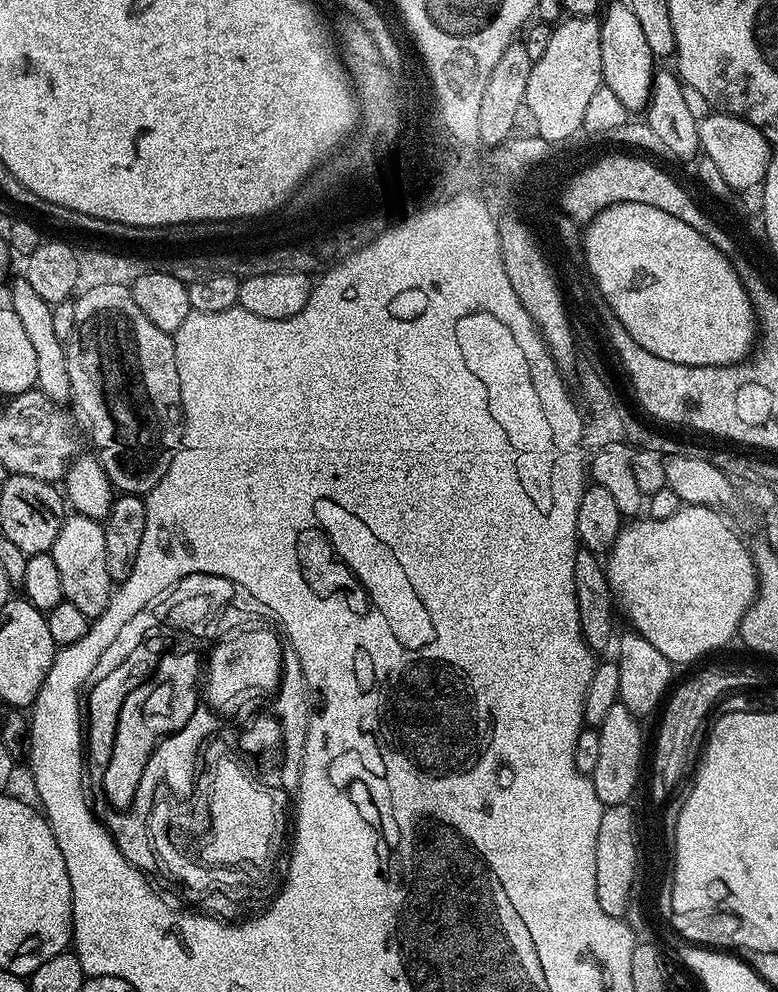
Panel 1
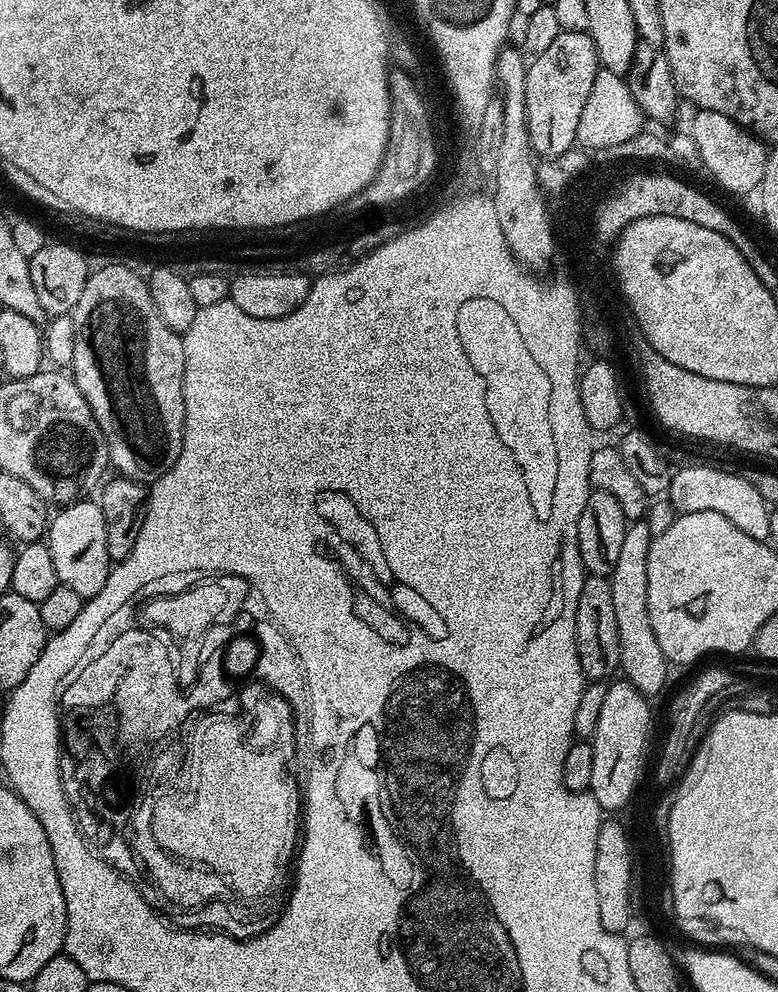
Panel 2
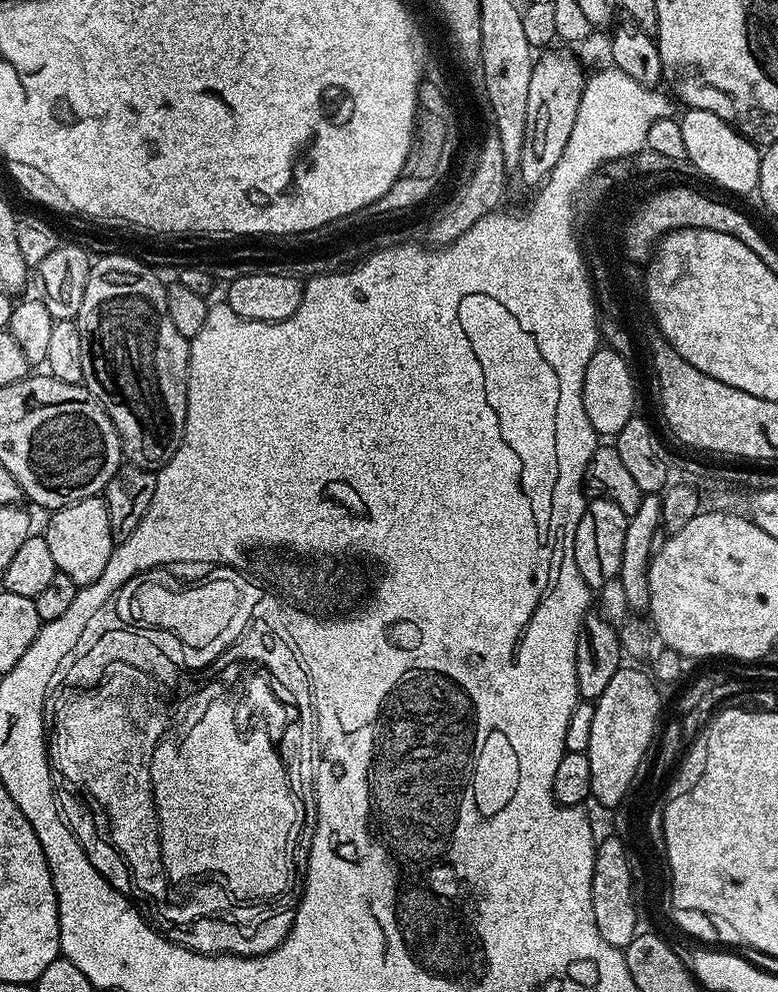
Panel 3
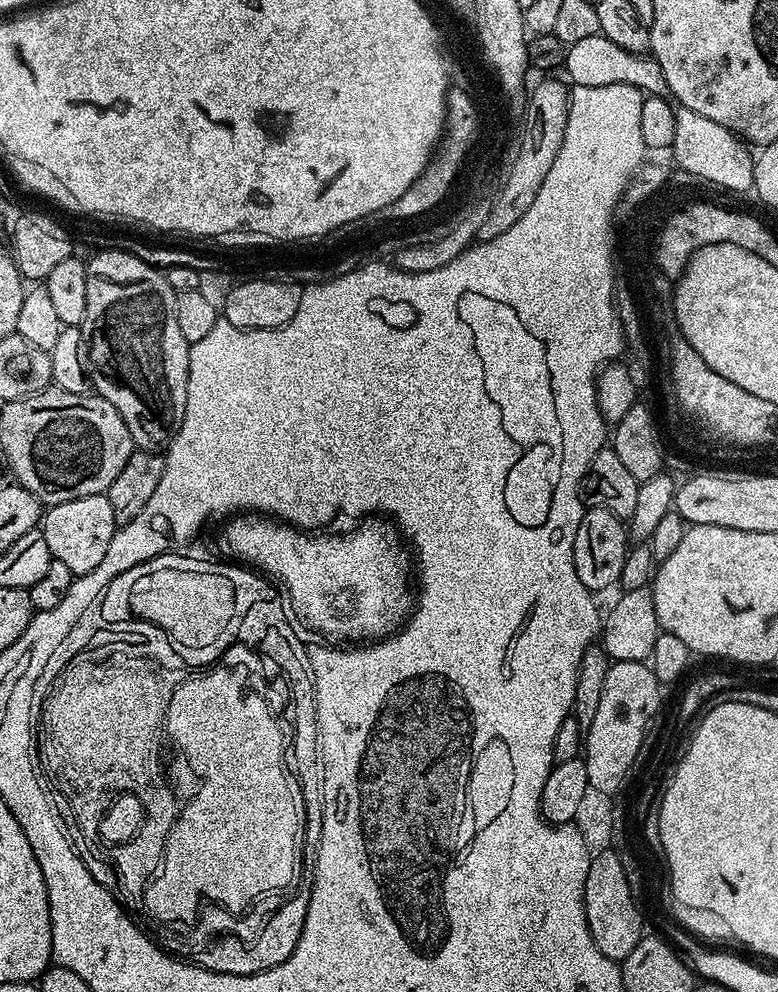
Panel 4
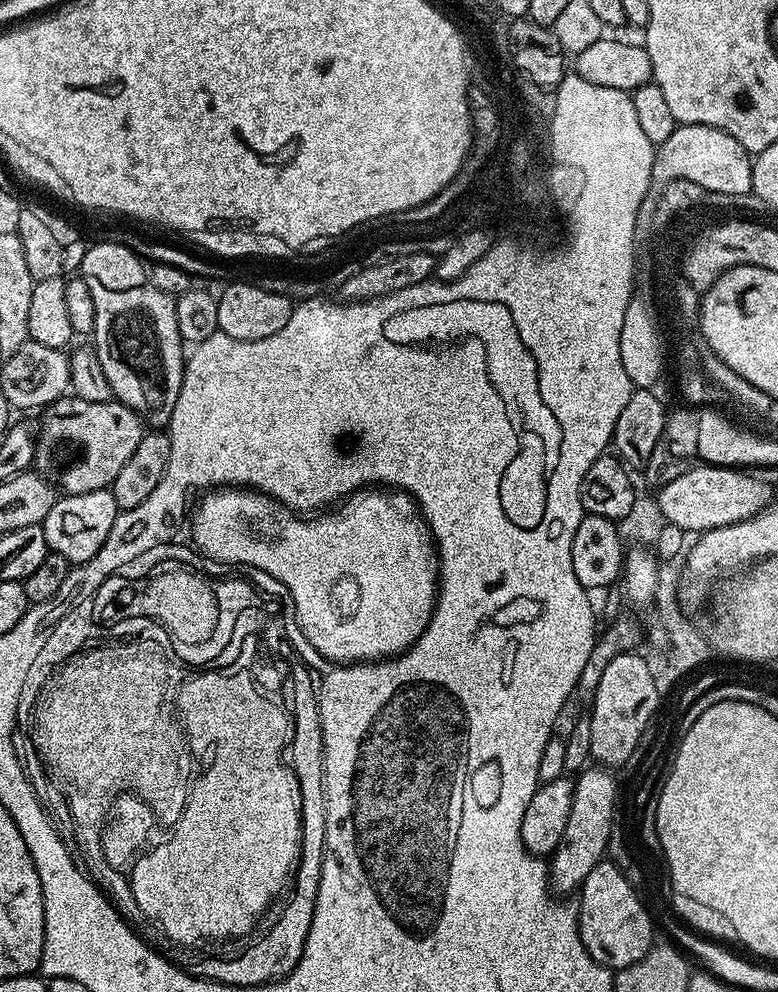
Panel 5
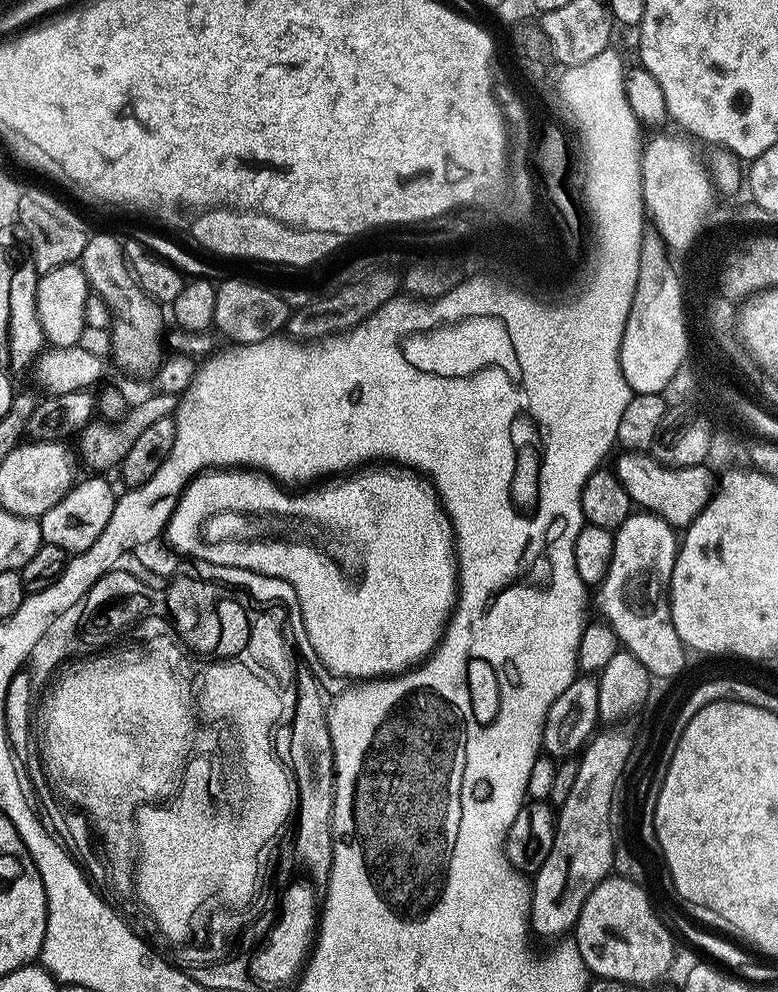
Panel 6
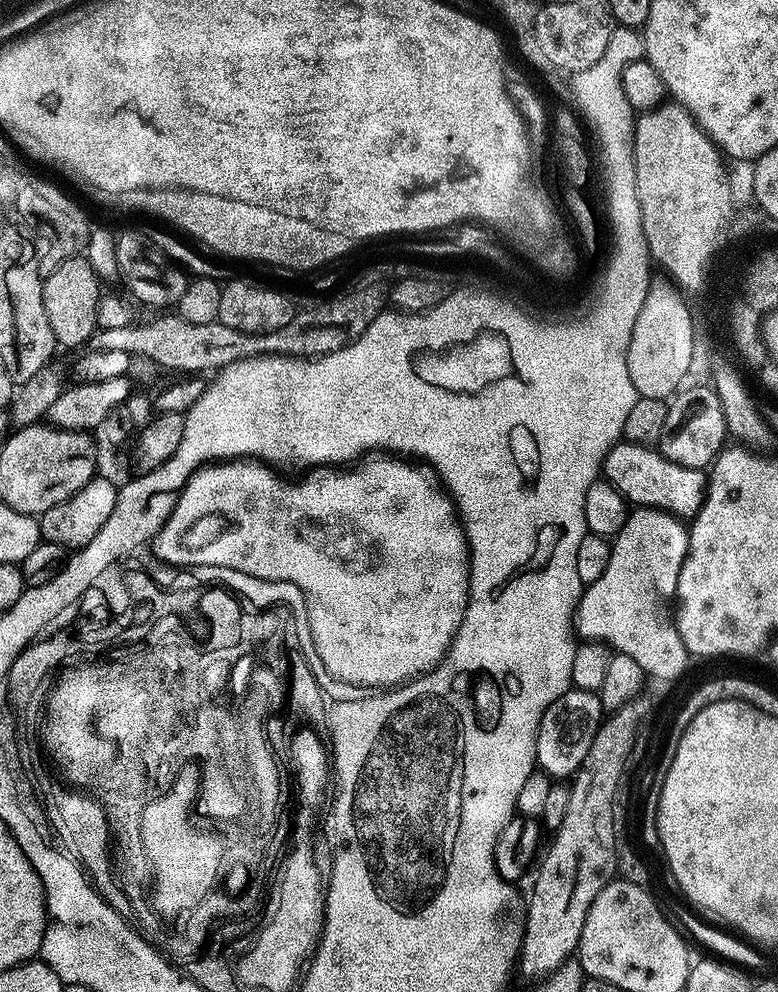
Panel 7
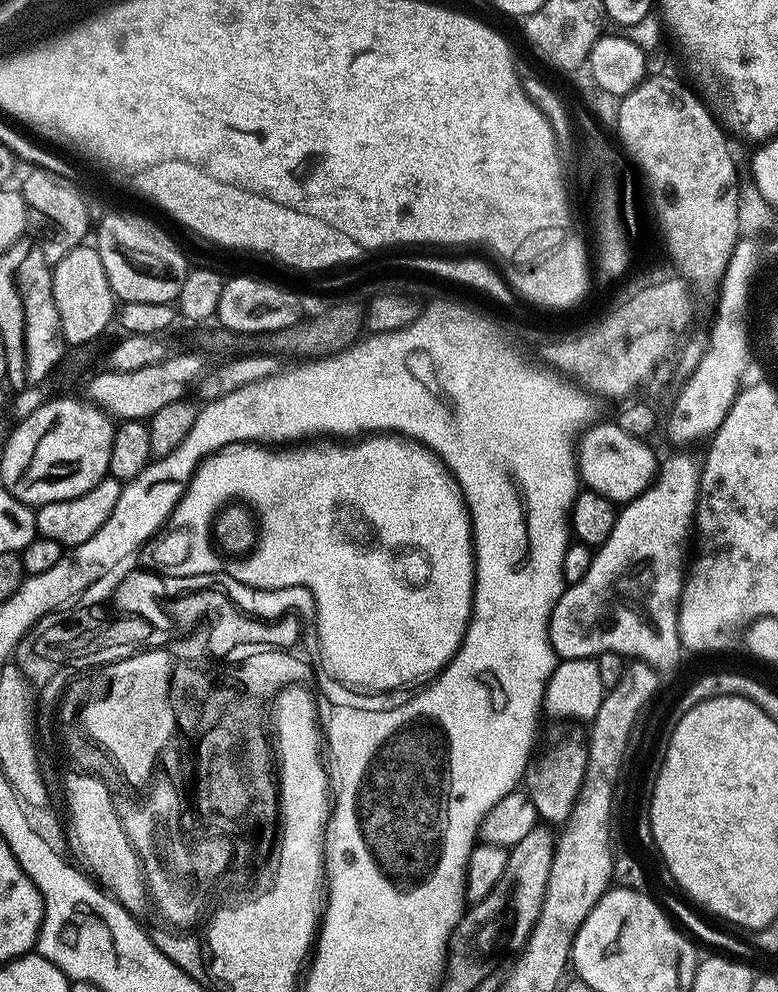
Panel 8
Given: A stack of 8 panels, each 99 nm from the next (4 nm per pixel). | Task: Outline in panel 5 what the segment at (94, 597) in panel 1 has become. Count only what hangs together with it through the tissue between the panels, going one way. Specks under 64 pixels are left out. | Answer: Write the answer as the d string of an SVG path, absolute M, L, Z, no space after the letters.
M108 488L73 496L61 495L42 522L48 551L62 554L72 566L94 558L94 554L102 550L102 542L110 538L110 526L114 526L117 511L114 494Z

